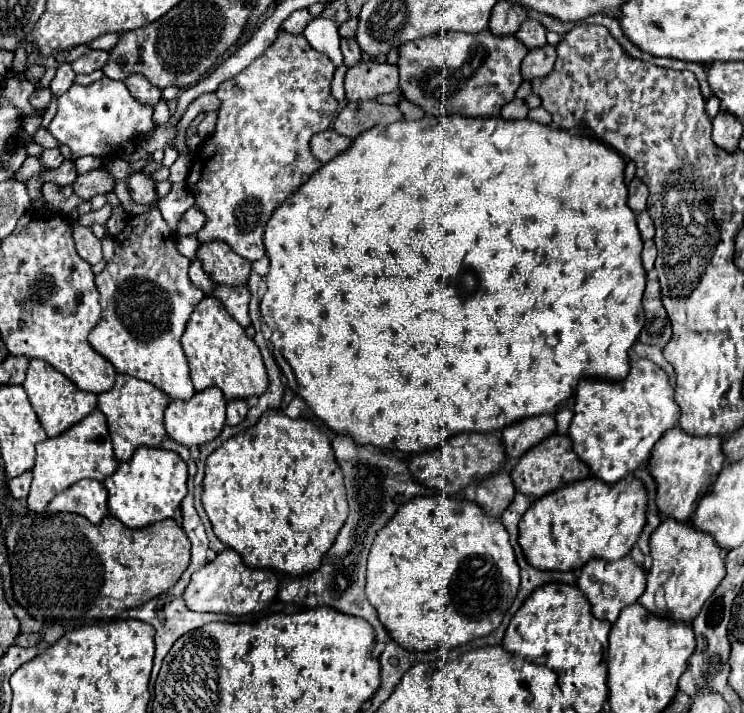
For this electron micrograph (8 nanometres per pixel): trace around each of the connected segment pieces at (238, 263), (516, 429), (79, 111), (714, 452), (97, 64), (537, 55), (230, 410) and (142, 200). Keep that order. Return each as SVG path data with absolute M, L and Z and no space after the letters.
M208 241L196 253L206 275L218 285L246 285L252 263L236 255L224 241Z
M536 415L522 419L502 431L506 453L510 459L520 459L524 451L532 449L536 443L540 443L540 439L546 439L552 433L556 433L554 415Z
M102 77L86 87L72 85L58 99L58 111L50 123L50 133L60 143L68 145L74 157L110 157L112 153L118 153L124 141L146 137L152 129L152 107L138 103L122 81L112 81L108 77Z
M680 427L666 431L658 439L656 447L652 449L650 461L648 461L648 471L656 481L658 511L676 521L682 521L682 523L688 521L688 517L696 511L698 501L710 491L722 465L724 465L722 439L692 437L684 431L680 431Z
M90 49L72 63L72 69L74 69L74 73L92 73L92 71L104 67L104 63L108 61L108 55L110 55L108 51L92 51Z
M544 45L540 49L532 49L524 57L520 73L522 73L524 81L532 81L536 77L544 77L544 75L548 75L552 71L554 61L556 61L556 49L552 45Z
M234 399L234 401L228 401L228 407L226 407L226 425L234 427L238 425L248 413L248 403L246 401L240 401L240 399Z
M134 173L130 179L128 179L128 189L130 189L130 195L136 203L140 205L146 205L150 201L156 199L156 189L154 189L154 181L142 173Z

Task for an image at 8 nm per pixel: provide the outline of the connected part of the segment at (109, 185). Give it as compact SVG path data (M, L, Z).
M94 169L94 171L88 171L84 175L78 175L76 181L74 181L74 193L76 197L88 201L92 199L94 195L104 195L104 193L114 193L114 183L116 179L104 169Z

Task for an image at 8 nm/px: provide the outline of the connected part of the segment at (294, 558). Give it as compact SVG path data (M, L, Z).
M268 411L268 413L264 413L262 419L254 427L246 429L244 433L234 435L232 439L228 439L222 447L218 447L206 459L206 477L204 477L202 503L204 503L204 509L208 513L208 519L212 523L214 533L218 535L218 539L226 547L230 547L236 553L240 553L246 567L270 569L270 571L284 573L284 575L290 575L290 577L304 577L304 575L310 575L316 567L320 567L322 557L326 555L326 551L336 541L336 535L340 533L340 527L346 523L346 517L348 517L348 501L346 501L344 475L342 475L342 469L338 467L338 463L334 459L334 451L332 451L332 445L330 445L328 435L322 433L322 431L318 431L316 425L310 423L310 421L306 421L306 419L290 419L284 411Z

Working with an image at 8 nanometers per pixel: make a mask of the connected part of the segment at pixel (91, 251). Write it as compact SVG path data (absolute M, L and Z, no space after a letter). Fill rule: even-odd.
M72 221L74 227L74 241L76 241L76 251L82 255L84 261L88 261L90 265L102 261L102 249L100 249L100 241L94 237L94 233L90 231L90 227L82 227L78 221Z

